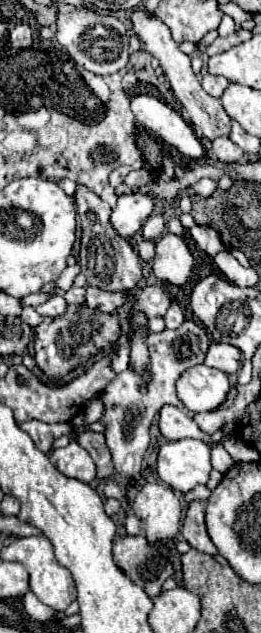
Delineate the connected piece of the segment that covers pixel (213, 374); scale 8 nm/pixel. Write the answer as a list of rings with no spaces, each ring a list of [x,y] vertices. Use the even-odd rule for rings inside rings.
[[[196,365],[190,367],[190,371],[182,373],[182,377],[176,383],[176,389],[178,399],[184,403],[184,407],[192,413],[200,413],[212,411],[226,401],[230,381],[228,375],[218,369]]]

